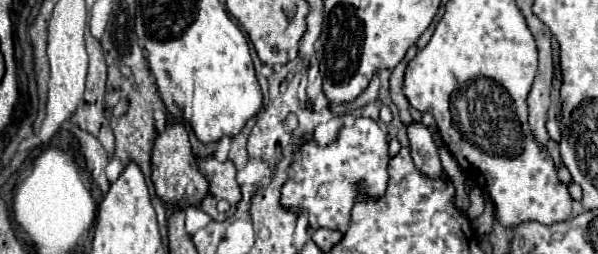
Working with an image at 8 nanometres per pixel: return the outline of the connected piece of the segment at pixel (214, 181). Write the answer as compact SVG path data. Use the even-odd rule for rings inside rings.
M205 157L199 165L199 171L209 181L209 193L201 203L201 209L211 215L215 221L227 219L241 201L241 187L235 181L235 165L231 161L219 163L215 157ZM227 199L231 203L231 209L227 213L217 211L217 201Z

